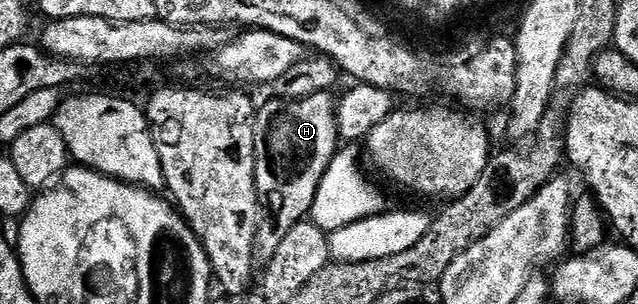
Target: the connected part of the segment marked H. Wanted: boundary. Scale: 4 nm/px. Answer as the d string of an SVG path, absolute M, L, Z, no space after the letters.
M332 93L297 101L271 100L261 104L256 115L256 191L267 212L272 212L258 234L258 253L264 259L278 251L278 243L286 239L290 227L311 214L322 175L326 175L338 151L336 141L341 140L336 126L338 101Z

